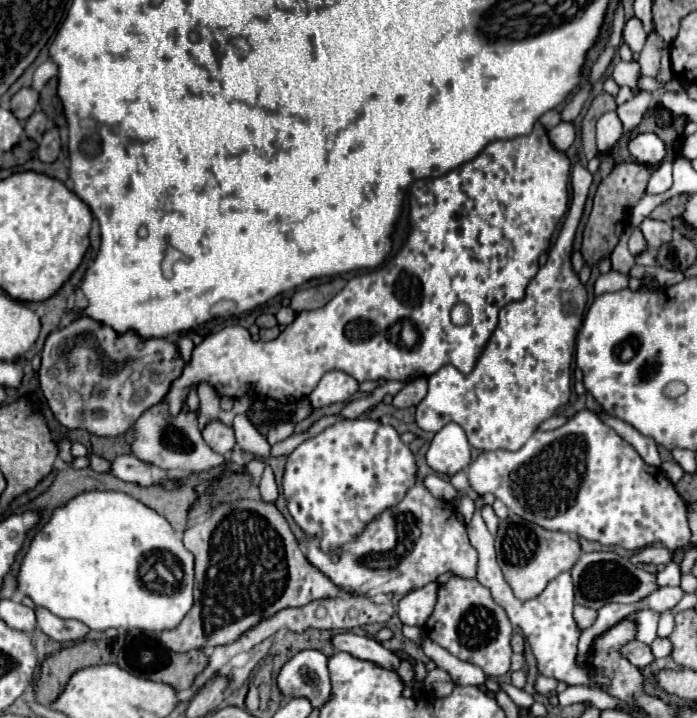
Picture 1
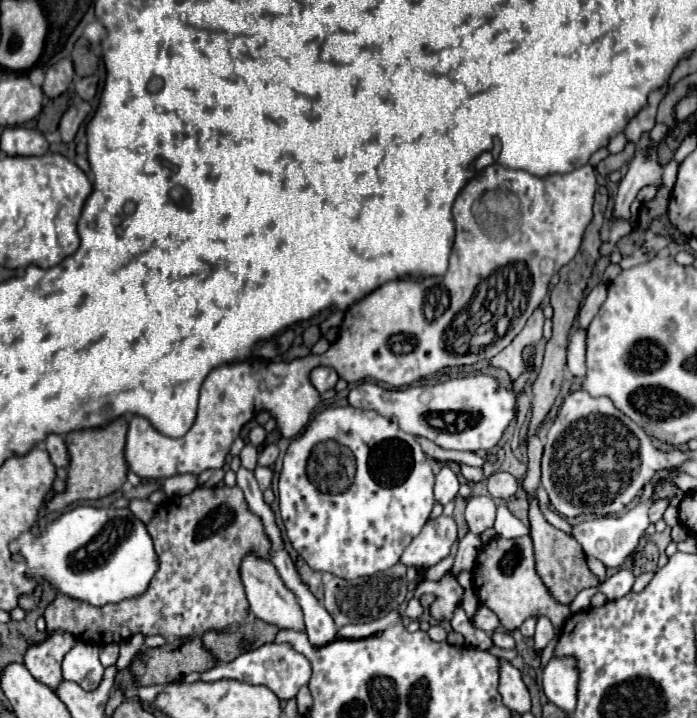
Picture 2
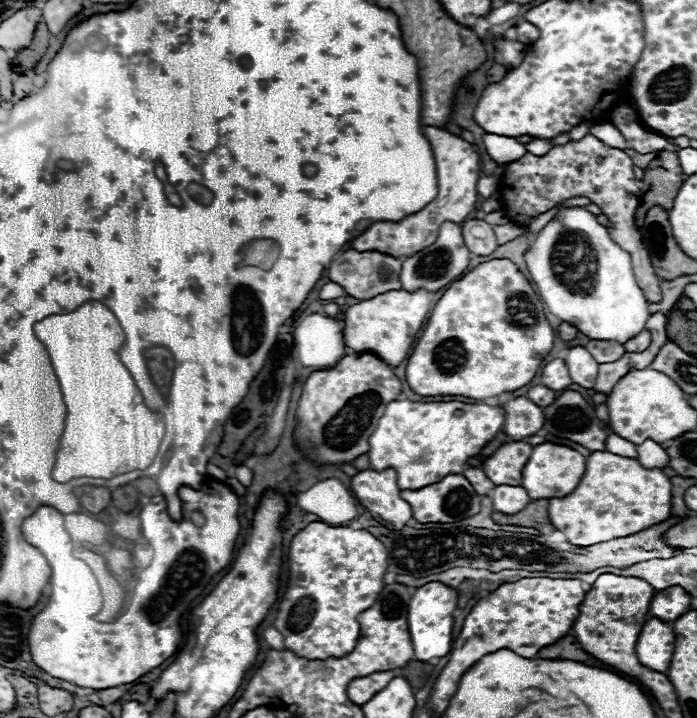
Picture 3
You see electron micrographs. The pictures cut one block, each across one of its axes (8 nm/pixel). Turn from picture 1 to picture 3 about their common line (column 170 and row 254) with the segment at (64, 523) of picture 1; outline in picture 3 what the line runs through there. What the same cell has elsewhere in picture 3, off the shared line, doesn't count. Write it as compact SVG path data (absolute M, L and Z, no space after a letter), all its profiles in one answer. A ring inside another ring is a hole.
M562 208L558 220L552 220L542 228L542 232L532 240L526 252L526 264L536 284L536 292L546 304L546 308L558 316L560 320L576 326L582 334L592 340L614 340L618 344L626 344L632 340L648 320L648 300L644 292L636 284L630 254L624 252L616 242L612 242L606 226L598 224L594 214L584 208Z

